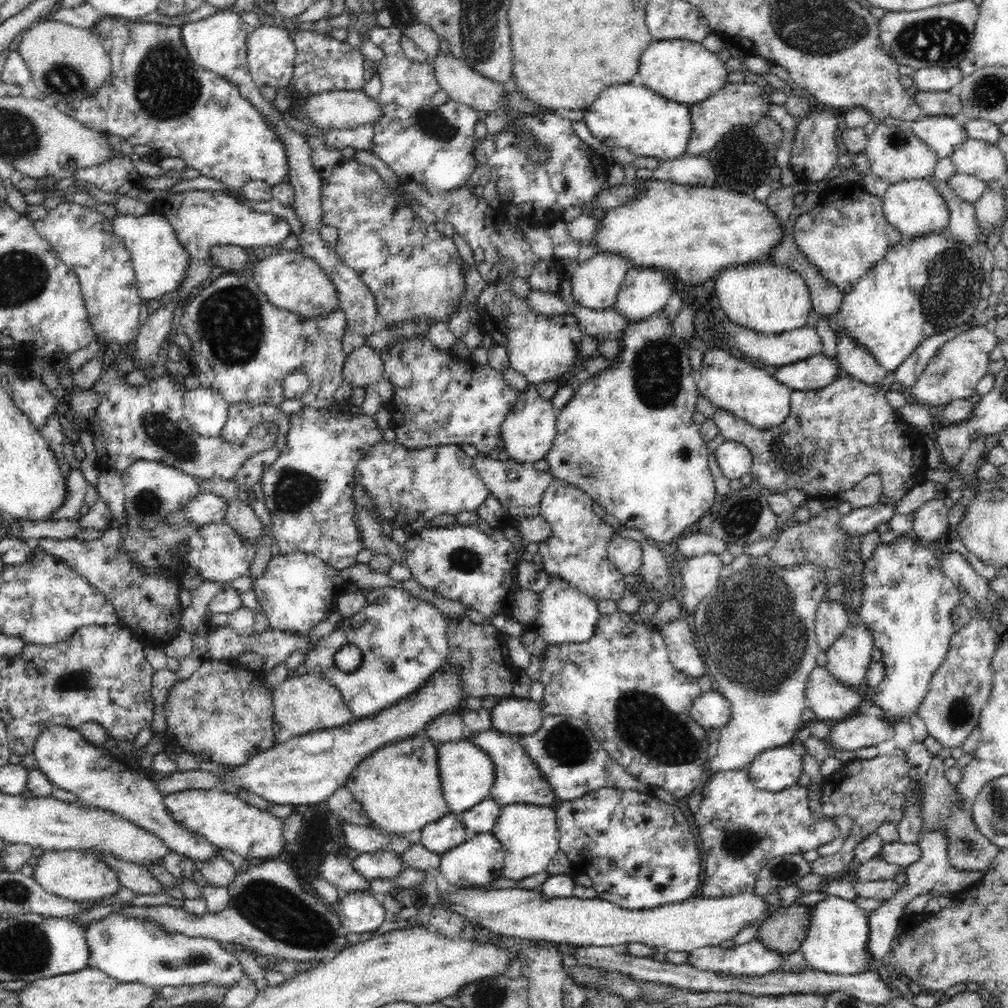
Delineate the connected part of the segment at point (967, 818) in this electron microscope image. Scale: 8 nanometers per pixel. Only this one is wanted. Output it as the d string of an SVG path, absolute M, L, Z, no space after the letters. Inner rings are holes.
M944 754L932 757L927 775L922 779L923 800L920 800L921 828L924 828L925 833L937 830L946 835L948 839L948 860L950 866L953 866L956 870L986 870L1001 850L996 848L996 845L988 842L988 839L976 829L976 823L972 820L972 815L963 813L965 802L961 802L957 798L958 795L954 790L954 786L950 785L945 779L944 772L946 767L943 760Z

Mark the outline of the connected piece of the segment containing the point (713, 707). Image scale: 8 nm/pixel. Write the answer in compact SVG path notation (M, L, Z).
M713 688L692 703L690 717L706 731L722 729L732 717L730 702Z

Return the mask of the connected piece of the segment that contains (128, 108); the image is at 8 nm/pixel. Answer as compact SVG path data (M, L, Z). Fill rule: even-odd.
M104 15L90 30L98 36L101 45L105 48L109 57L111 58L111 85L104 85L103 88L97 90L92 94L93 97L83 98L79 101L72 101L65 103L64 101L57 101L55 107L64 114L75 118L80 124L87 126L90 130L100 132L102 135L119 136L124 140L126 146L132 147L136 144L146 144L153 151L159 151L164 157L181 158L186 167L198 170L202 177L208 177L221 181L225 186L239 191L244 187L244 184L249 179L262 181L270 187L286 182L286 177L289 176L290 165L287 161L286 146L283 145L282 139L275 133L275 127L271 126L270 122L252 106L251 102L240 94L238 87L225 78L218 76L209 70L201 69L196 65L192 58L189 57L188 49L184 48L184 41L181 40L181 27L175 25L164 25L152 22L128 21L122 17L110 17Z

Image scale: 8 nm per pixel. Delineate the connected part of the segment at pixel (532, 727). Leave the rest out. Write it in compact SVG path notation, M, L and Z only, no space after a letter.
M504 697L491 711L491 724L501 734L530 735L543 724L541 704L531 699Z

